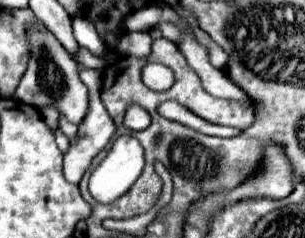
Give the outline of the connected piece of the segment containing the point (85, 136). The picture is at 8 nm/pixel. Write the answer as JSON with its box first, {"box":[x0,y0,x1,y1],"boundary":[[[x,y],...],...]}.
{"box":[63,70,117,184],"boundary":[[[81,70],[81,80],[87,84],[89,92],[91,92],[91,114],[87,114],[87,118],[83,120],[83,124],[79,126],[79,138],[71,140],[71,148],[65,154],[65,164],[63,164],[63,172],[67,182],[71,184],[79,184],[83,174],[89,170],[91,160],[107,146],[107,142],[111,140],[111,136],[115,134],[117,126],[111,120],[111,116],[107,114],[101,98],[99,98],[99,90],[101,90],[101,80],[103,80],[103,70]]]}

